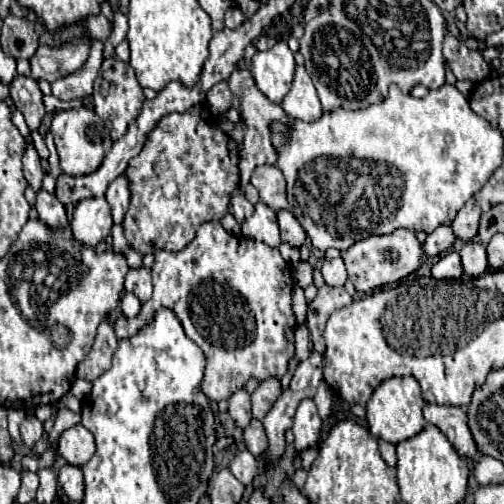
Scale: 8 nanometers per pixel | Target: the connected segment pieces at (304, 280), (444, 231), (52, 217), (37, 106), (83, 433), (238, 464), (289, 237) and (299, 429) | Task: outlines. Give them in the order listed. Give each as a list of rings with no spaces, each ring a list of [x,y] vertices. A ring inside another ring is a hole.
[[[301,261],[301,263],[297,263],[293,267],[293,277],[295,277],[295,283],[305,289],[305,287],[309,287],[313,283],[313,267],[309,263]]]
[[[439,225],[433,233],[427,235],[427,241],[423,243],[423,253],[425,257],[435,257],[445,253],[455,241],[455,233],[451,225]]]
[[[41,189],[37,193],[37,213],[39,219],[49,225],[49,229],[59,229],[59,227],[69,227],[69,219],[67,219],[67,211],[61,205],[61,201],[57,201],[55,195],[49,195],[45,189]]]
[[[15,77],[11,83],[11,99],[17,105],[17,109],[25,115],[29,129],[35,131],[45,115],[43,93],[37,81],[31,77]]]
[[[81,423],[65,429],[59,437],[59,455],[69,465],[85,465],[95,453],[95,439]]]
[[[245,449],[245,451],[241,451],[241,453],[237,453],[235,455],[235,459],[233,459],[233,463],[231,463],[231,473],[243,483],[243,485],[251,485],[253,483],[253,479],[255,479],[255,475],[257,475],[257,469],[259,469],[259,465],[257,465],[257,459]]]
[[[279,211],[277,213],[277,219],[279,219],[279,227],[281,227],[281,239],[283,243],[291,245],[291,247],[303,247],[305,245],[305,231],[301,229],[299,221],[293,217],[293,213],[289,211]]]
[[[305,399],[299,403],[291,429],[295,435],[297,451],[303,451],[317,443],[319,433],[321,433],[321,417],[317,415],[317,407],[315,407],[313,399]]]

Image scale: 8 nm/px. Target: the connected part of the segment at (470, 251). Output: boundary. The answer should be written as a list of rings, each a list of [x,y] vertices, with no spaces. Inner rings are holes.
[[[467,241],[461,247],[461,261],[463,261],[463,269],[467,275],[471,277],[479,277],[489,269],[487,263],[487,255],[485,255],[485,247],[479,241]]]

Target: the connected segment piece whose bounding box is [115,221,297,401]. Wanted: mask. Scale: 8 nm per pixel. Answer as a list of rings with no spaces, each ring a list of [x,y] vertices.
[[[207,221],[197,229],[195,239],[181,251],[157,251],[153,265],[153,297],[141,305],[137,317],[119,317],[115,321],[117,339],[133,337],[139,329],[149,325],[151,315],[157,309],[171,309],[181,321],[185,335],[193,339],[205,355],[205,377],[201,389],[207,399],[221,401],[229,399],[237,389],[241,389],[249,377],[265,381],[269,377],[283,377],[289,361],[295,357],[293,333],[297,327],[293,315],[293,277],[289,263],[281,257],[279,249],[273,249],[261,241],[247,239],[243,235],[235,237],[223,229],[219,221]]]

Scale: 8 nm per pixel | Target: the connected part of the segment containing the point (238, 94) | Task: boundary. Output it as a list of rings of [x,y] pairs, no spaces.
[[[235,67],[231,77],[229,77],[229,87],[233,91],[233,107],[239,109],[241,113],[241,119],[243,119],[243,127],[245,127],[245,139],[243,139],[243,145],[241,145],[241,163],[239,163],[239,169],[241,169],[241,185],[247,185],[253,169],[257,165],[273,165],[277,161],[277,149],[273,147],[271,143],[271,121],[289,121],[285,117],[285,111],[281,109],[281,105],[275,105],[271,103],[255,85],[253,81],[253,75],[249,69],[239,69]]]

